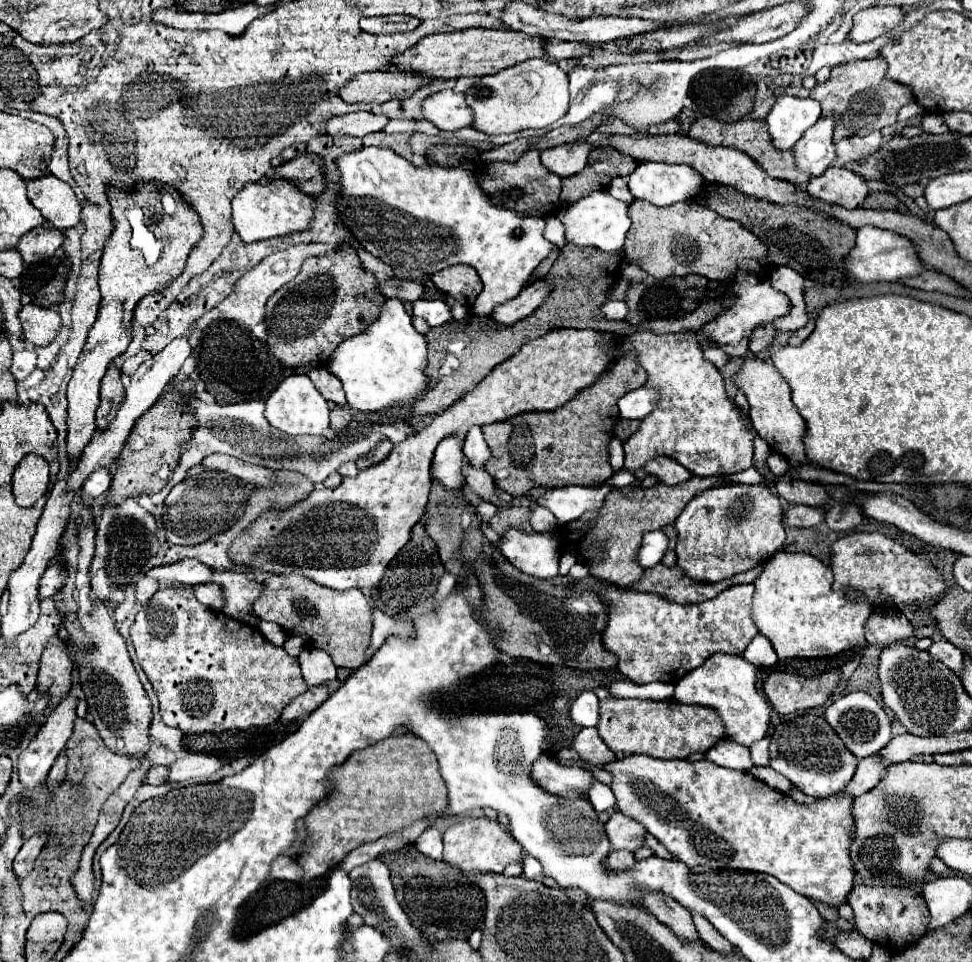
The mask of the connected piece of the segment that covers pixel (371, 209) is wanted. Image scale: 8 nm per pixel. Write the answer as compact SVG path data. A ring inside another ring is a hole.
M361 148L345 152L335 158L339 170L339 196L335 202L337 214L345 228L379 260L391 264L397 278L419 278L423 274L439 272L449 264L469 264L483 280L483 294L475 300L471 312L475 316L491 316L493 306L513 300L523 288L523 278L529 278L543 258L555 248L545 240L545 218L521 216L515 210L503 210L487 200L487 194L479 186L479 176L463 166L445 168L439 164L413 166L391 148Z

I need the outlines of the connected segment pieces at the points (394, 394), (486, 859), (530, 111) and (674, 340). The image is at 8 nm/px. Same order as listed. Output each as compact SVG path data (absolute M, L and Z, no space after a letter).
M387 300L381 306L379 318L365 332L347 338L335 350L329 360L329 372L343 382L347 402L355 410L375 412L393 404L409 410L417 402L415 396L423 394L423 382L427 380L423 372L425 364L427 343L423 334L413 328L411 316L401 300Z
M467 818L449 826L443 834L443 846L443 862L467 874L497 874L503 872L503 868L511 862L523 862L523 848L519 848L519 842L515 842L507 832L503 832L499 822L493 822L489 818Z
M533 58L479 78L475 86L465 90L465 100L473 112L471 126L483 134L511 134L527 128L547 128L565 116L569 108L569 80L557 64L545 58Z
M639 330L623 338L623 354L635 354L639 366L643 366L649 374L647 384L661 392L657 410L651 412L647 418L643 418L639 430L629 438L629 442L623 444L623 450L625 450L623 468L625 470L637 472L657 456L669 456L677 460L695 476L721 476L721 474L733 474L733 472L751 468L755 434L747 426L743 412L727 398L721 374L715 370L711 362L703 358L699 340L693 332L655 334L649 330L643 330L643 332Z

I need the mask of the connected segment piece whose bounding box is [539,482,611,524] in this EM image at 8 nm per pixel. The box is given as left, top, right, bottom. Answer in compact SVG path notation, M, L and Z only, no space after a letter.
M605 482L596 488L585 486L553 488L539 498L539 504L549 508L559 520L559 524L569 524L577 520L583 512L599 508L605 496L609 494L609 490L611 490L611 482Z

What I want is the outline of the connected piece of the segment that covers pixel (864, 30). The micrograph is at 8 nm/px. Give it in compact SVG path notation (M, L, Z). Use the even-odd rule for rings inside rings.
M873 6L855 14L855 26L851 30L851 40L871 42L895 28L895 6Z

